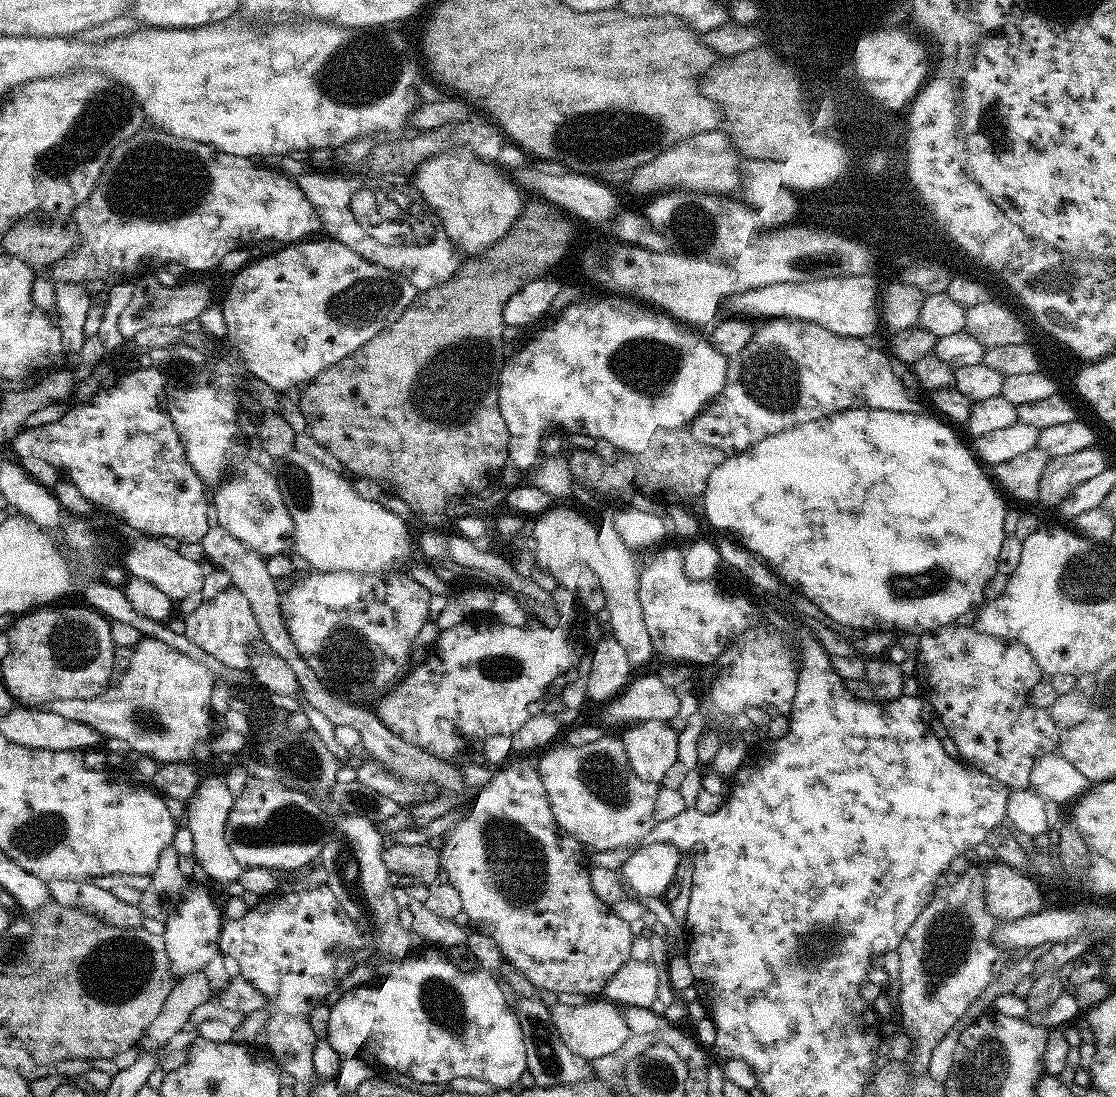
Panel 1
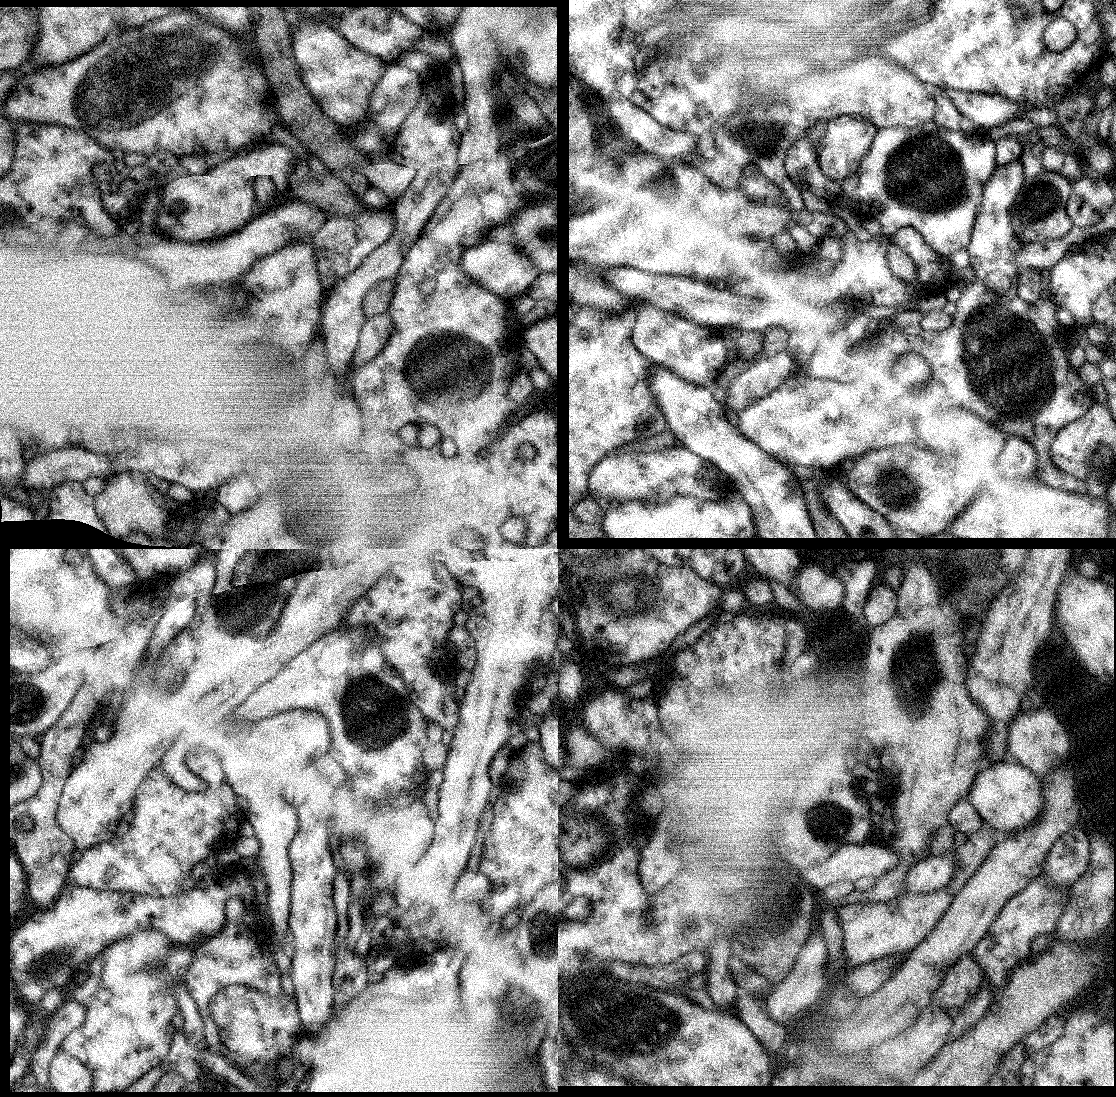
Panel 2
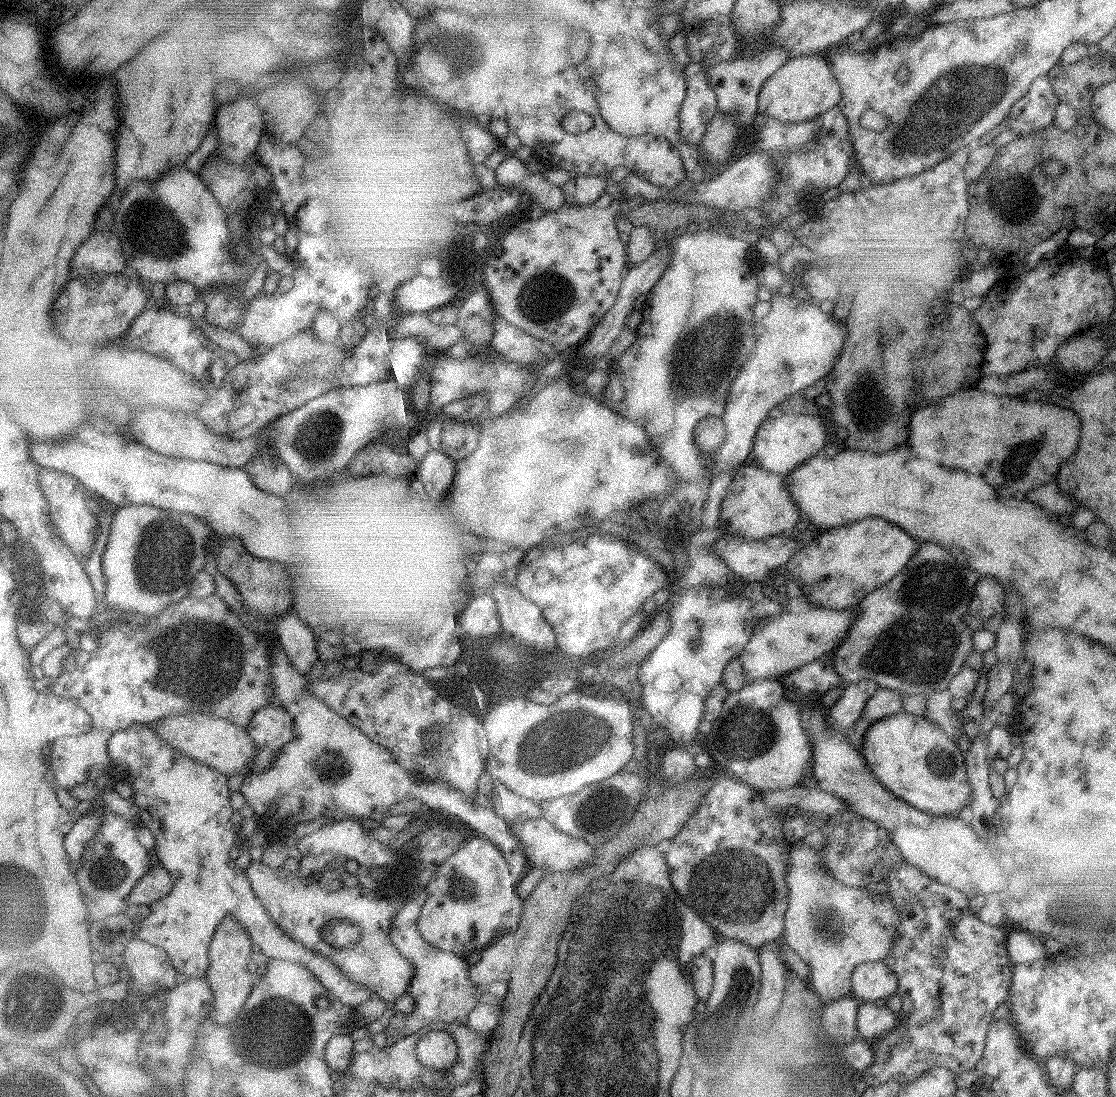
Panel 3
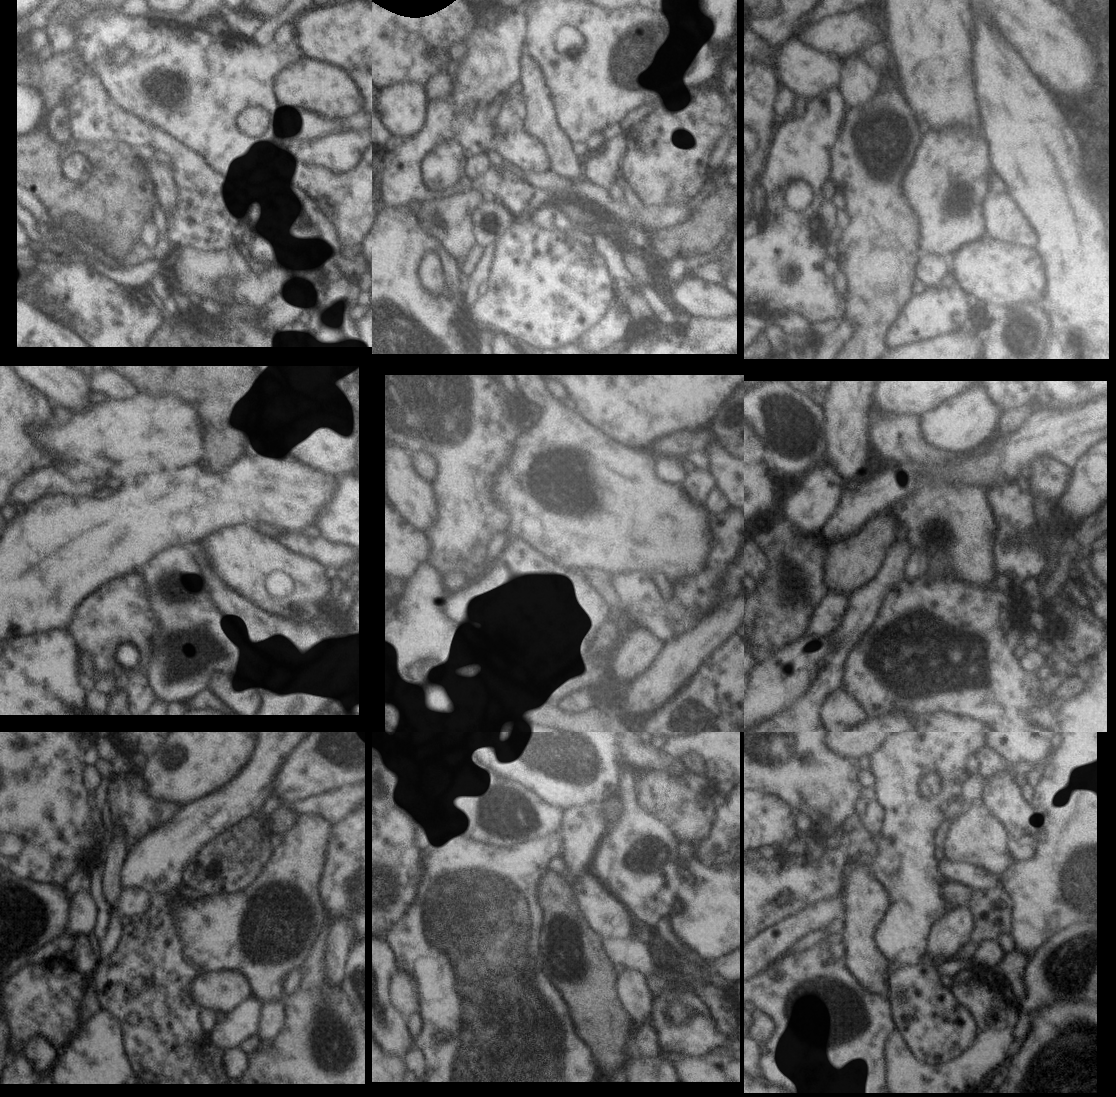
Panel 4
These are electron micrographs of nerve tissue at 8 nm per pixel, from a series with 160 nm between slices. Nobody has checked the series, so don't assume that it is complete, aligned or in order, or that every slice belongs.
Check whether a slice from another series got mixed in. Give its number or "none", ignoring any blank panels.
1

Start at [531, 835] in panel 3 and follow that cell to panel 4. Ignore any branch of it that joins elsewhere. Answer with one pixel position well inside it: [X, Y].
[531, 1025]

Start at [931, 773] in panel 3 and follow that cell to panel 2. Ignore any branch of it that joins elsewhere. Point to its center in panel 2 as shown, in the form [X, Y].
[215, 197]

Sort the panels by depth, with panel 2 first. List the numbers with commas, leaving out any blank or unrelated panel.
2, 4, 3

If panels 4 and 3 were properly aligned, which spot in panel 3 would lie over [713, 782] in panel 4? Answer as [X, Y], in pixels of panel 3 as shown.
[401, 817]

